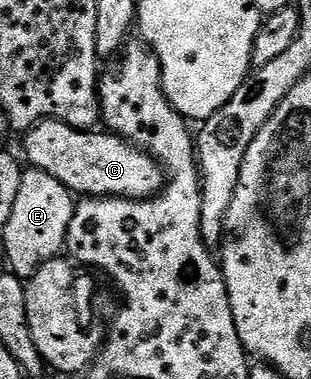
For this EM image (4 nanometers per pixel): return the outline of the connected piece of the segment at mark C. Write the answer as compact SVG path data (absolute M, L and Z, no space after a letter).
M47 118L22 135L23 150L32 167L61 180L75 196L87 198L134 198L142 200L159 193L165 185L165 170L146 149L117 134L78 130L55 118Z

